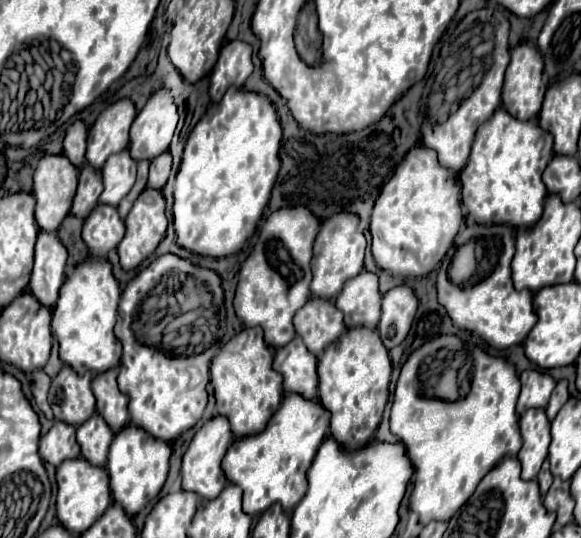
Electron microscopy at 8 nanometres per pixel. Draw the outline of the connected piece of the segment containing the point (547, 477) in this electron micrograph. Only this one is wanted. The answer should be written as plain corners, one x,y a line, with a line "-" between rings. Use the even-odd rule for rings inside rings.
548,460
542,464
542,470
538,474
538,484
540,484
540,492
542,496
546,496
546,490
550,490
550,482
552,482
552,474
550,474
550,464

